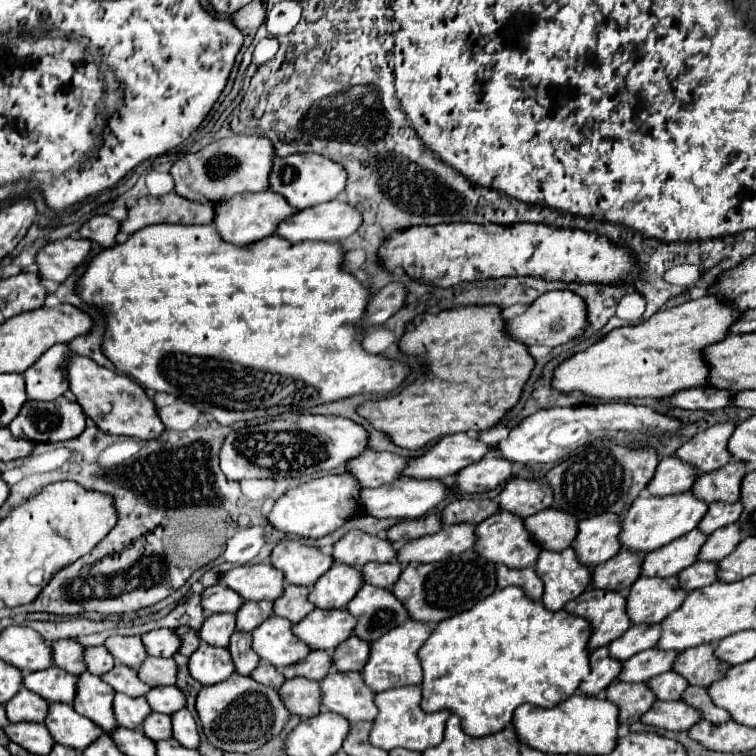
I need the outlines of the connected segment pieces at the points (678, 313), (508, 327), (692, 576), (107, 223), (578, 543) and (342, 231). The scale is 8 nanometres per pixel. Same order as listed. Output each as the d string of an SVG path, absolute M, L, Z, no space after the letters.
M701 297L695 301L685 301L671 309L659 309L655 315L651 315L649 319L637 325L617 327L609 331L605 337L601 337L597 343L593 343L585 351L579 351L571 355L569 359L565 359L563 363L559 363L553 371L551 387L567 395L573 391L579 391L583 395L589 395L605 403L607 401L629 401L633 397L657 397L659 399L659 397L677 393L681 389L701 387L705 385L705 377L707 377L707 365L703 361L701 351L703 347L723 339L729 331L729 325L735 319L737 319L737 311L721 303L715 297Z
M549 291L543 293L539 299L535 299L525 313L515 315L505 321L505 333L507 337L521 341L523 345L547 345L557 347L573 339L575 335L581 335L587 325L585 319L585 303L581 297L577 297L571 291Z
M697 561L679 573L679 581L687 593L701 589L701 587L707 587L717 581L717 563Z
M95 215L79 229L79 237L95 241L101 247L113 247L117 233L119 233L119 221L115 221L109 215Z
M601 513L579 523L579 533L573 541L577 559L589 567L609 561L621 551L621 517L615 513Z
M333 199L321 203L317 207L309 207L293 213L285 221L277 225L277 235L287 239L289 243L299 241L341 241L357 231L361 225L361 215L355 213L341 199Z

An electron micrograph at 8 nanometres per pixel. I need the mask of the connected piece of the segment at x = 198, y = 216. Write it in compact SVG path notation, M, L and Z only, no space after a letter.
M167 193L161 197L147 195L129 209L127 219L121 223L121 231L131 235L153 223L211 223L213 213L213 203L187 201L177 193Z

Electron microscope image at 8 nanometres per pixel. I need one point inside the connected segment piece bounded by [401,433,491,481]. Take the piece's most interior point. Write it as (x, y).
(442, 460)

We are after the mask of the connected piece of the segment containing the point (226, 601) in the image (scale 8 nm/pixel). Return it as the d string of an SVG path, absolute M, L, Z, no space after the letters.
M217 583L203 591L201 605L207 615L209 613L237 613L237 609L241 609L243 605L243 599L239 593L235 593L227 585Z

